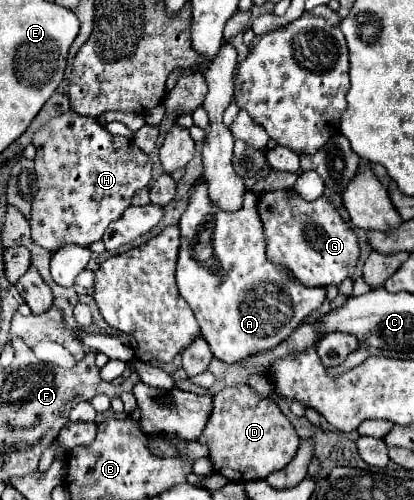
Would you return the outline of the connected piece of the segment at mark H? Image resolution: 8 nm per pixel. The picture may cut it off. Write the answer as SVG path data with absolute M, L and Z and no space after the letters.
M72 111L50 119L34 133L38 193L32 203L32 239L44 249L64 245L90 247L102 241L112 221L130 207L134 193L150 181L150 159L132 139L112 135L94 117L78 117Z

